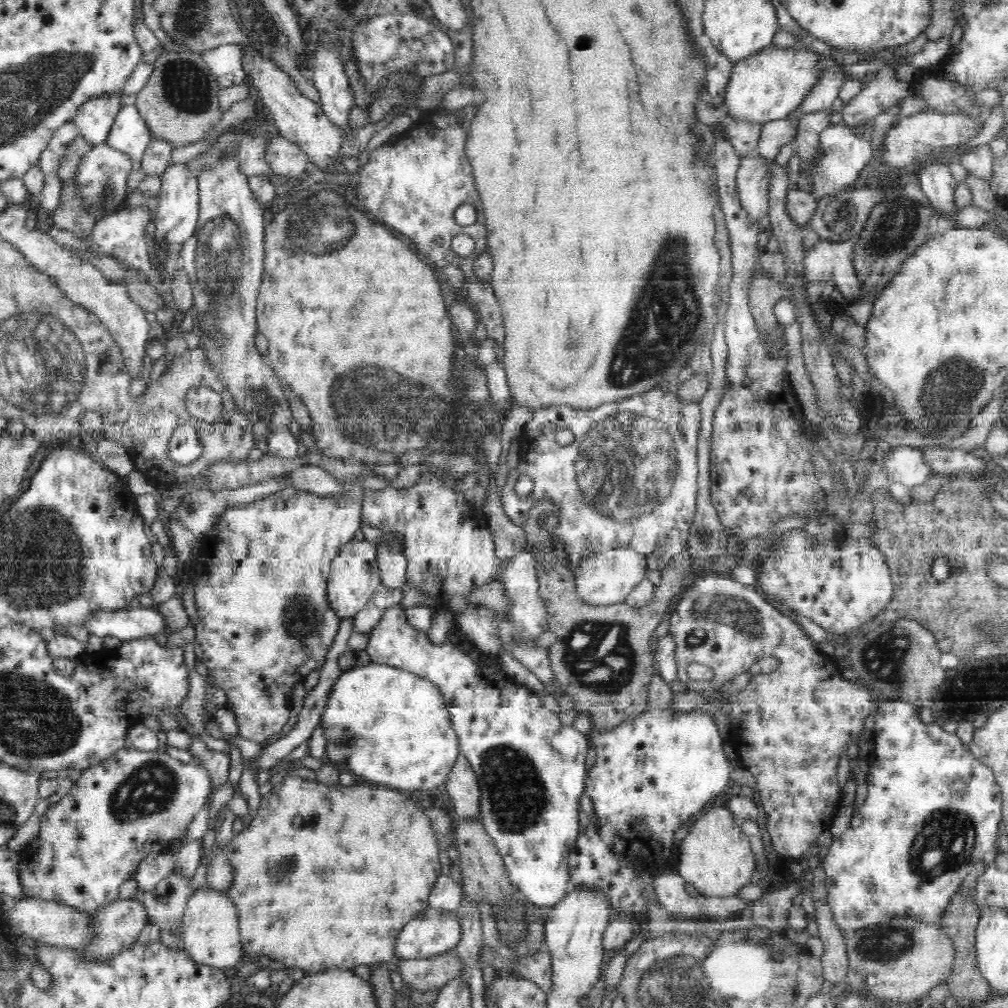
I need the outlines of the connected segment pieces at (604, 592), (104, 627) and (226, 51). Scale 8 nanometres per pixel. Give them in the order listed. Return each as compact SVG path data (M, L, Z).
M620 547L584 557L576 569L575 586L579 598L594 606L613 605L626 600L629 592L646 578L647 562L643 554Z
M131 605L118 610L100 609L88 615L85 626L97 637L127 639L169 637L164 617L152 608Z
M237 44L220 45L200 54L210 67L220 87L238 86L244 83L242 53Z

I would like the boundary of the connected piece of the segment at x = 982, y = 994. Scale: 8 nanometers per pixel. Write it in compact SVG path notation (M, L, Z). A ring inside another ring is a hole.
M962 892L954 893L950 900L950 905L946 906L943 917L939 922L945 933L953 939L954 949L956 949L955 961L952 964L952 974L946 979L946 983L951 994L964 1007L970 1006L970 1002L974 1000L979 1000L979 1002L988 1001L991 994L989 983L977 971L975 930L976 924L978 924L980 919L980 910L978 910L978 906L974 902L975 900L966 898Z

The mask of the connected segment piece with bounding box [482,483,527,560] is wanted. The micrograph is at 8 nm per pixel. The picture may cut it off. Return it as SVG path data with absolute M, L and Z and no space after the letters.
M495 484L490 485L485 498L484 508L487 516L488 530L495 544L495 553L500 560L510 560L526 551L526 535L522 527L506 516L502 507L502 498L497 494Z

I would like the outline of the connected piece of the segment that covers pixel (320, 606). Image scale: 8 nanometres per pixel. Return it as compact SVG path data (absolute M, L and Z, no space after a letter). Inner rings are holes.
M360 481L348 485L342 497L322 497L314 492L298 490L296 487L288 487L285 490L276 492L268 497L258 498L255 502L247 503L246 506L230 508L223 511L222 516L213 524L211 530L202 536L200 553L202 557L202 570L196 574L195 580L195 603L197 610L197 625L195 626L195 655L202 661L212 676L215 684L224 690L227 696L226 707L236 717L239 726L239 736L254 740L262 745L272 734L278 734L284 730L284 726L290 720L290 698L296 684L304 682L304 676L308 676L312 670L320 668L326 660L326 654L337 636L341 619L338 618L337 610L330 606L330 599L327 597L327 572L331 560L338 556L338 551L343 544L353 539L354 532L362 524L362 498L366 488L360 485Z

